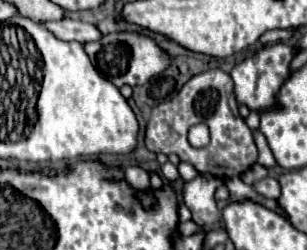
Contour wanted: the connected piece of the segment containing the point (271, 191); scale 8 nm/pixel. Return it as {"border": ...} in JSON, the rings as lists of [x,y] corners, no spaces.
{"border":[[[274,177],[262,179],[260,183],[254,185],[254,189],[256,189],[260,195],[264,195],[266,199],[280,199],[280,183],[278,183],[278,179],[274,179]]]}

